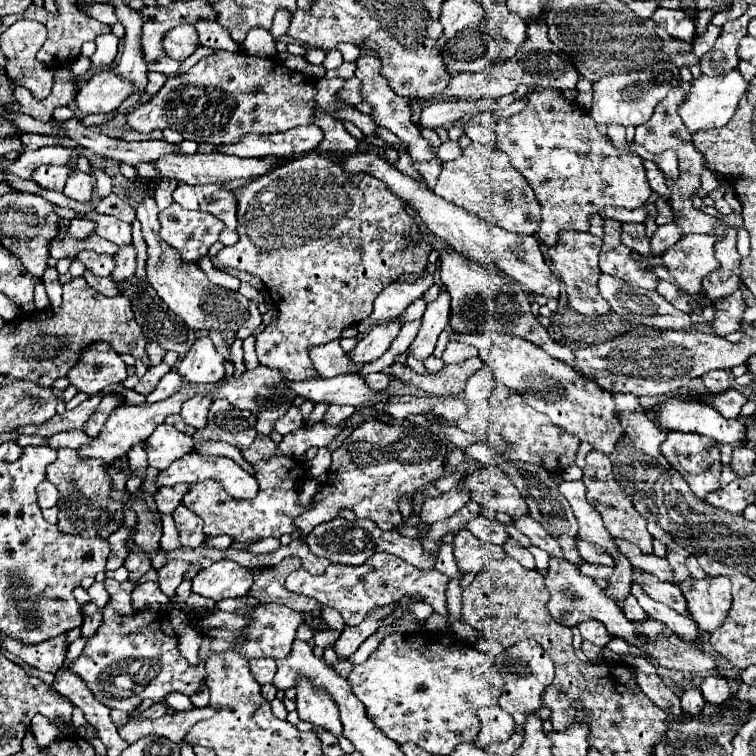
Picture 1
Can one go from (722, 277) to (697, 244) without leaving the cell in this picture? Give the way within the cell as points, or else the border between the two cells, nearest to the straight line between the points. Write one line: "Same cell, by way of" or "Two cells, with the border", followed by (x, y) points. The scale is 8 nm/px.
Two cells, with the border (704, 295), (702, 279), (707, 277), (708, 273), (720, 267), (720, 262), (717, 260), (713, 248), (716, 237)

